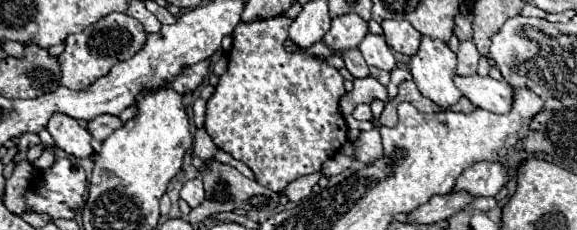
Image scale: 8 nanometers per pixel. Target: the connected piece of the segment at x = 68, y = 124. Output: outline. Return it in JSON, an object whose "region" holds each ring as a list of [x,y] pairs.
{"region":[[[56,113],[48,123],[48,133],[54,137],[56,147],[66,151],[68,155],[76,159],[86,159],[94,153],[92,149],[92,135],[80,127],[80,123],[72,117],[64,117],[62,113]]]}

